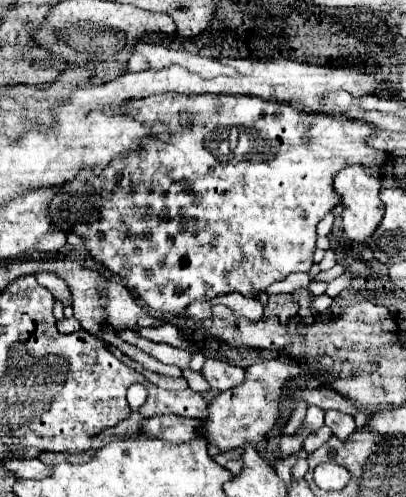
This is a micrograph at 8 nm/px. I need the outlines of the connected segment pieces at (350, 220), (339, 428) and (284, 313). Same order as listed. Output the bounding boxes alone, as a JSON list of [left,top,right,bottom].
[[333,165,385,243],[325,409,357,439],[263,295,297,321]]

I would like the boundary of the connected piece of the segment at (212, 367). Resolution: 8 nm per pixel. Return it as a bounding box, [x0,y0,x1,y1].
[201,359,245,391]

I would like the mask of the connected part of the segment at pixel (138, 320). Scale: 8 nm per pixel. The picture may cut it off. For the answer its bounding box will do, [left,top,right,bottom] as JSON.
[101,277,161,329]

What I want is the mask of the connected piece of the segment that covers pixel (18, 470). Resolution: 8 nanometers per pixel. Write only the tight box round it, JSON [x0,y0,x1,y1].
[5,459,49,481]

